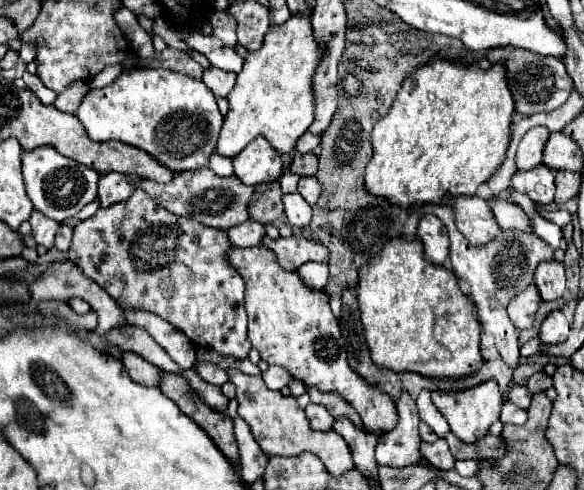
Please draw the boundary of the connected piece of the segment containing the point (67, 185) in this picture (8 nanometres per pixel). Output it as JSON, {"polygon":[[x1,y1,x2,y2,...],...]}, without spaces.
{"polygon":[[40,147,32,151,24,151,22,153,22,173,24,173,24,183,26,183,26,193,34,209,42,211,42,215,54,219,56,223,62,223,74,217,82,207,86,207,98,195,100,175,94,169,78,161,58,155,54,147]]}

